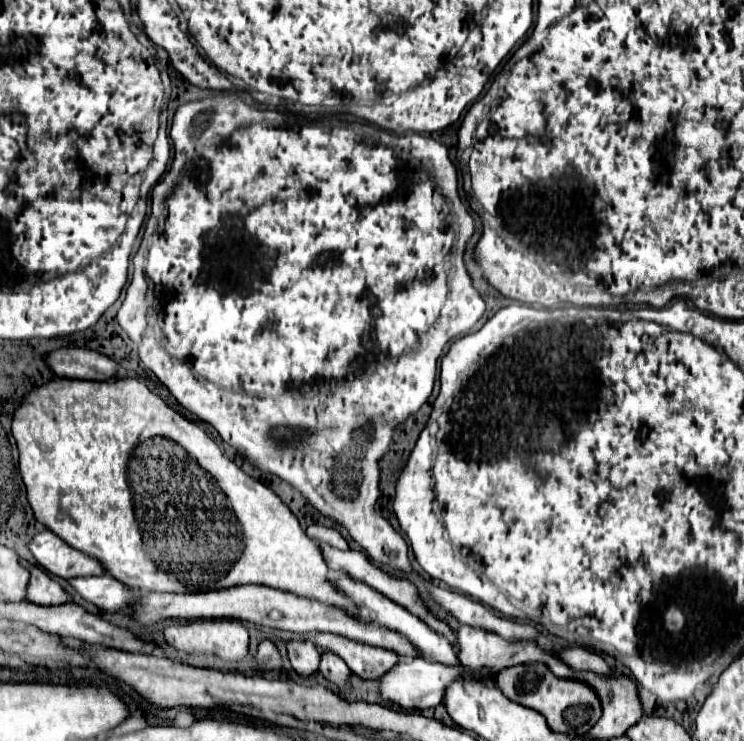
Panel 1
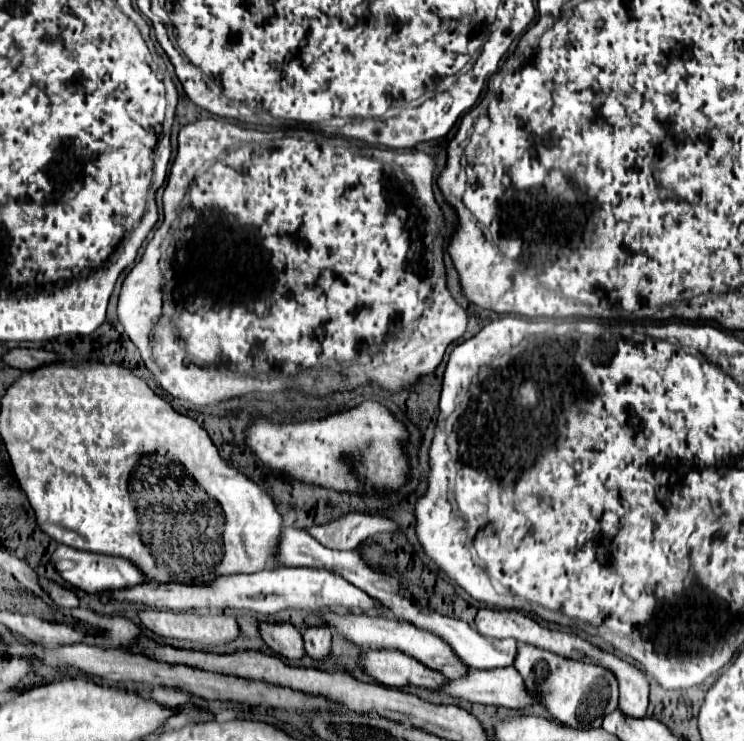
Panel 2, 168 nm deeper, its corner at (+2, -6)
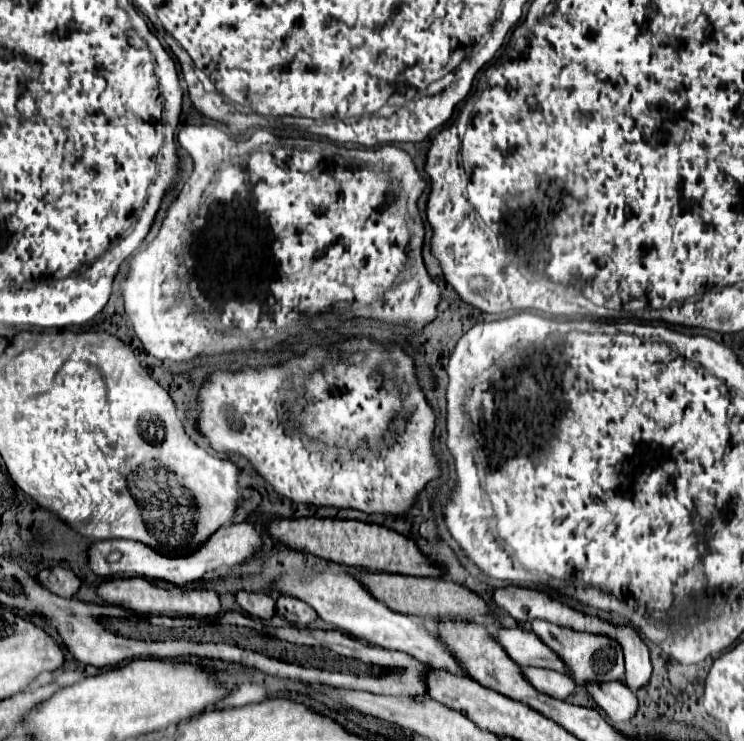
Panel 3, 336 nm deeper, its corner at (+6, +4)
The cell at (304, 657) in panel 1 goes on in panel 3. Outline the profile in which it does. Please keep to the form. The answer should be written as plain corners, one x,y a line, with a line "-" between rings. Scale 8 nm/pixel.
236,591
236,603
254,619
270,621
274,617
274,599
266,593
250,593
250,591

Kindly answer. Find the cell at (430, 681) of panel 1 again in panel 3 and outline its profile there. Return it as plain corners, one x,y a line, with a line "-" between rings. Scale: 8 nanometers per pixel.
524,667
522,673
526,675
526,679
540,691
546,693
550,697
556,699
568,699
570,695
574,695
578,691
578,687
574,685
574,681
570,677
564,677
558,671
552,669
538,669
538,667

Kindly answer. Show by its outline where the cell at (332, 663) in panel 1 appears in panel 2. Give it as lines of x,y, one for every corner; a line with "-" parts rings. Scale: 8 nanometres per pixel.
310,627
304,631
304,647
310,659
328,661
330,659
330,629

